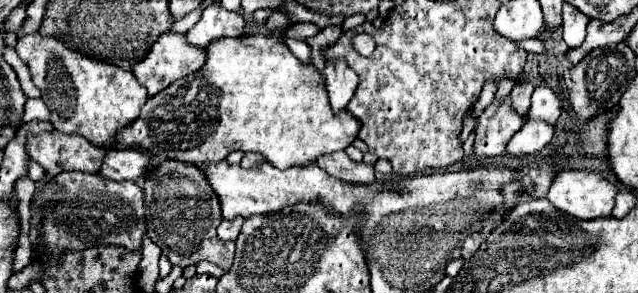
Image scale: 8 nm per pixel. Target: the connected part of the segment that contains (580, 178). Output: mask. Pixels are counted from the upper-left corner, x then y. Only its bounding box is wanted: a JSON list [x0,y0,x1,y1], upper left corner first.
[546,170,618,220]

